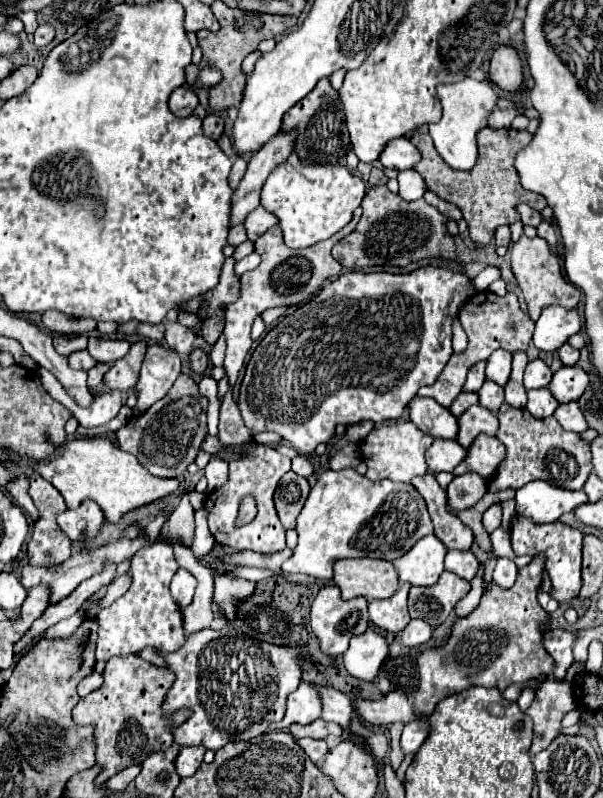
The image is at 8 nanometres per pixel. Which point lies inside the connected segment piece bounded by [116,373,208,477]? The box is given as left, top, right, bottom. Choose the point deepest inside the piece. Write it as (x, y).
(165, 439)

